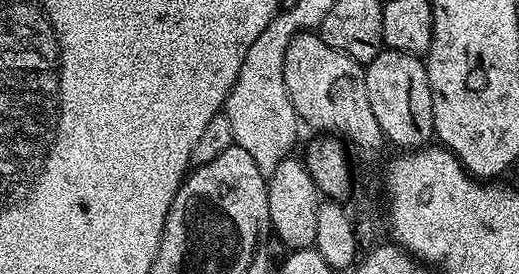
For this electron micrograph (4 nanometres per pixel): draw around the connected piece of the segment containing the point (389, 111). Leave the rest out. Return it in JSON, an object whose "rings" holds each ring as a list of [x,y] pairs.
{"rings":[[[382,49],[373,61],[366,63],[365,92],[369,92],[369,108],[377,116],[384,139],[399,148],[428,145],[435,133],[433,96],[424,59],[418,54]]]}

